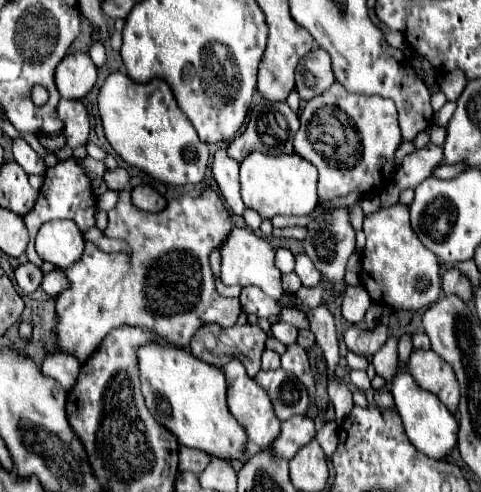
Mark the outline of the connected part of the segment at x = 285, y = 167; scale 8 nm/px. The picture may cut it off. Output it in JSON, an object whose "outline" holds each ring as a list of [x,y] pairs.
{"outline":[[[252,153],[240,163],[240,189],[242,199],[246,207],[256,209],[262,219],[270,219],[274,215],[284,217],[304,217],[318,205],[318,171],[316,167],[302,159],[300,155],[264,155],[264,153]]]}

